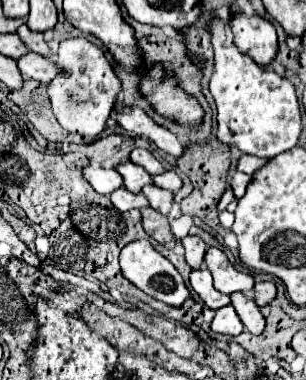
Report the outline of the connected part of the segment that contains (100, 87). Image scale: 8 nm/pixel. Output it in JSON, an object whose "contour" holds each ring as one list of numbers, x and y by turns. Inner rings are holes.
{"contour":[[68,38,60,42,56,58,56,64,64,68,64,74,56,76,50,82,48,96,52,100,52,110,58,122,68,132,76,132,80,136,98,136,104,130,114,100,120,92,120,80,114,74,112,64,104,52,86,38]]}

